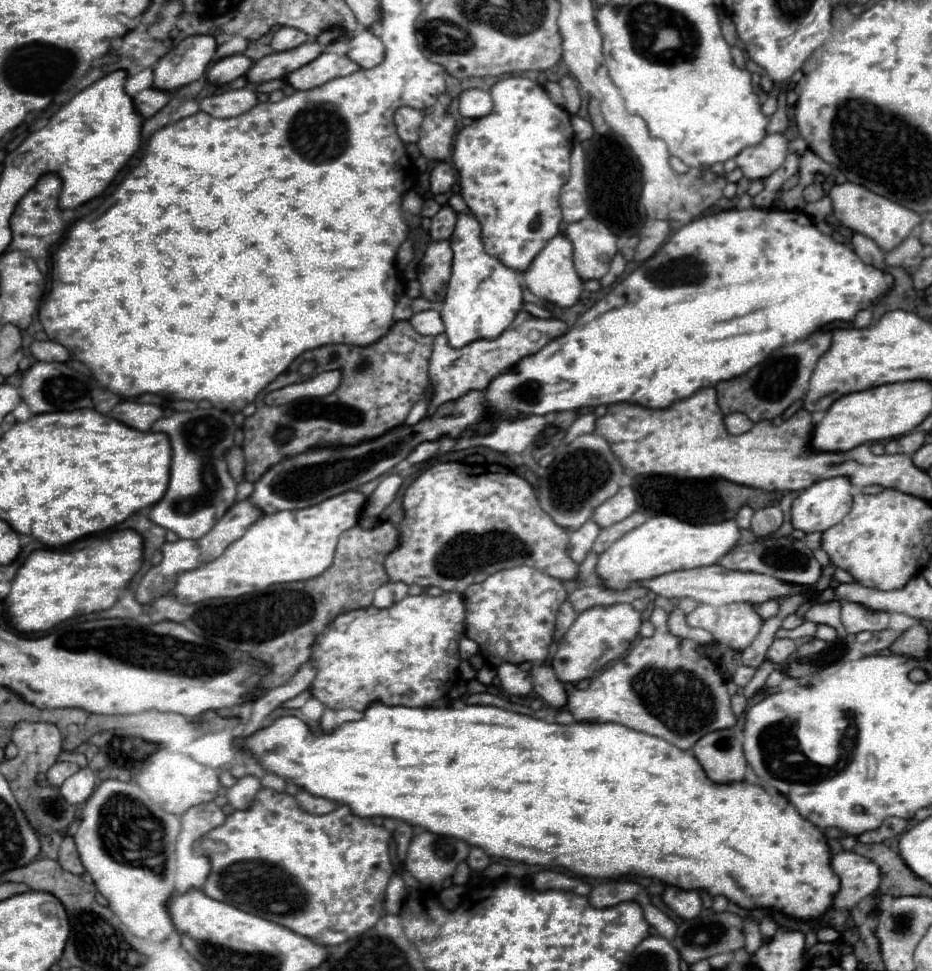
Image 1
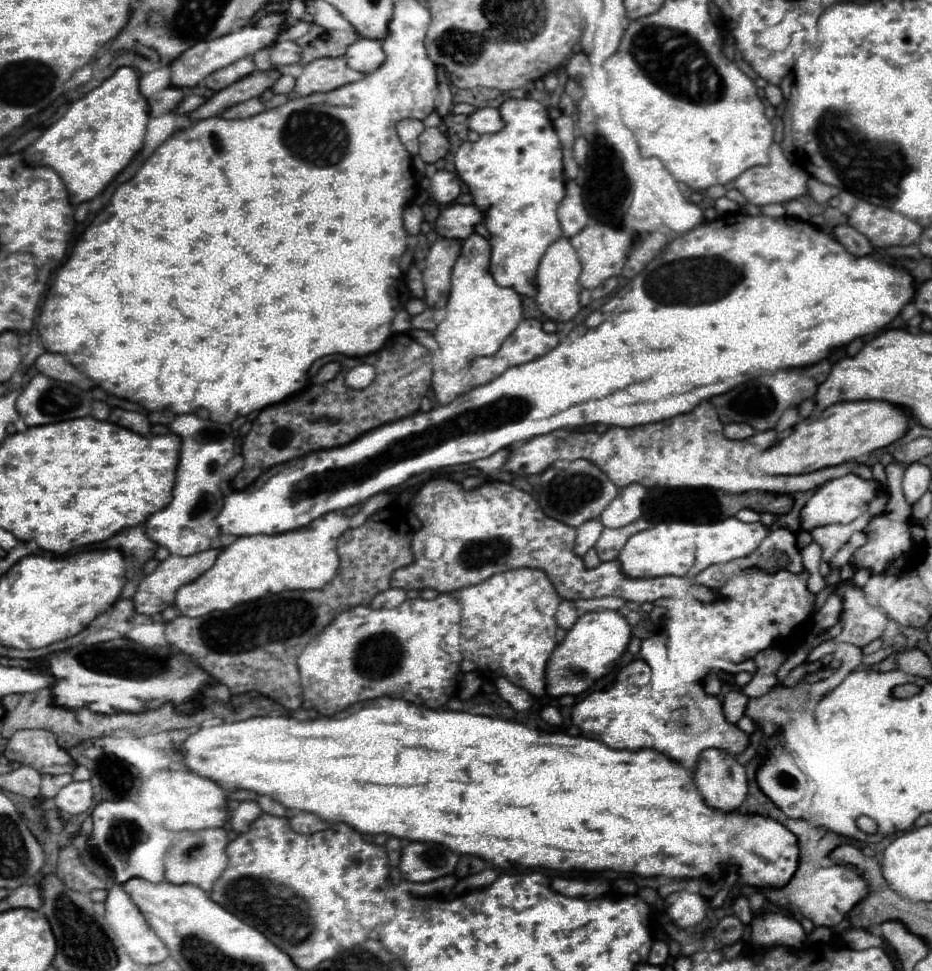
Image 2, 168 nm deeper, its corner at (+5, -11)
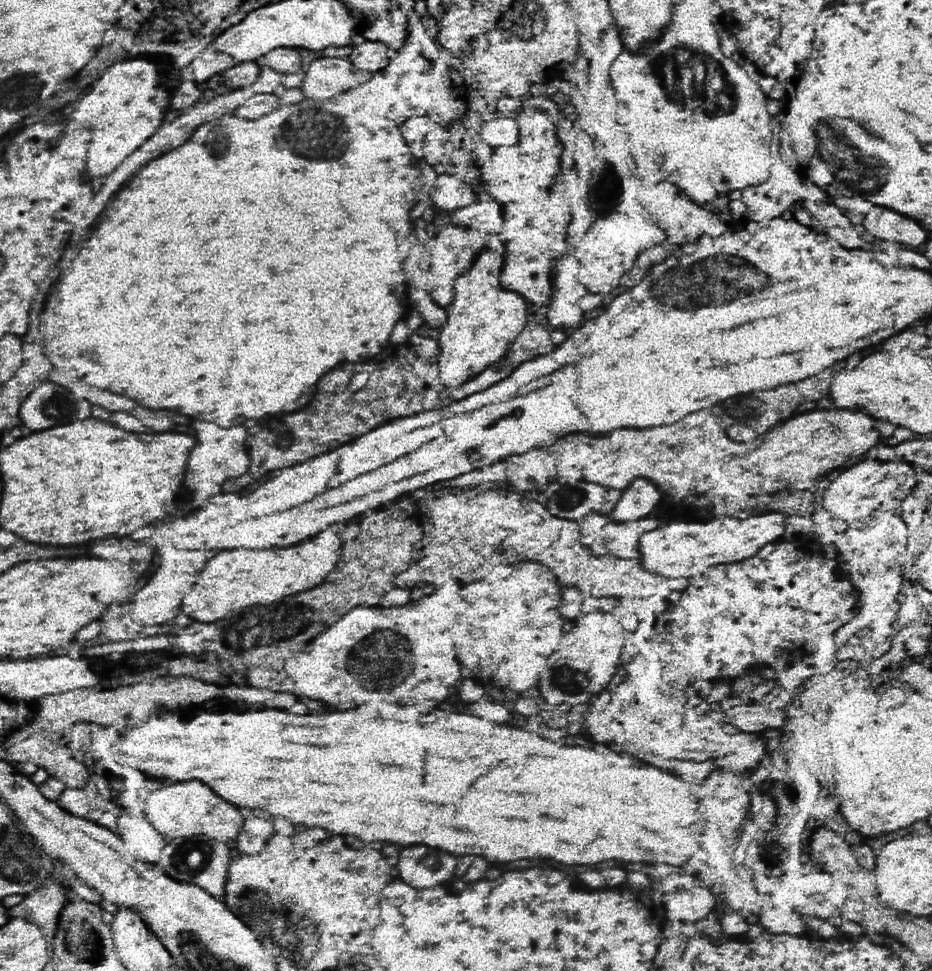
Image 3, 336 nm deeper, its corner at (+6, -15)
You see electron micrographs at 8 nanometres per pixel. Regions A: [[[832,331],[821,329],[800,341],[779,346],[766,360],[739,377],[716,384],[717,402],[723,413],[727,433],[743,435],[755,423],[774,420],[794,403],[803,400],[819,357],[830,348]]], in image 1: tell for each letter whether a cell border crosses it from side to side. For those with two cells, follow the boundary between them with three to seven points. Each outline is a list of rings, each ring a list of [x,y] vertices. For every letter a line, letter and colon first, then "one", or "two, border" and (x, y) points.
A: two, border (724, 416), (729, 412), (743, 412), (754, 423)

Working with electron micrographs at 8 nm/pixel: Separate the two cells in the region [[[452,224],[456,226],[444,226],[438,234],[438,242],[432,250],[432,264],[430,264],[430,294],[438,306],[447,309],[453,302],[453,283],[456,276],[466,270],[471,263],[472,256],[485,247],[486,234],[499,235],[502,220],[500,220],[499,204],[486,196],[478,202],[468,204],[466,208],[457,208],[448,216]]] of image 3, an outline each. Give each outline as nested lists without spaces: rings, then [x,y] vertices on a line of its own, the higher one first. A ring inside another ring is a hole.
[[[486,196],[478,202],[468,204],[466,208],[457,208],[448,216],[452,224],[470,228],[486,234],[499,235],[502,220],[500,220],[499,204]]]
[[[444,226],[438,234],[438,242],[432,250],[432,264],[430,264],[430,294],[438,306],[447,309],[453,302],[453,283],[456,276],[466,270],[468,263],[471,263],[472,256],[485,247],[487,235],[485,232],[475,231],[461,226]]]

